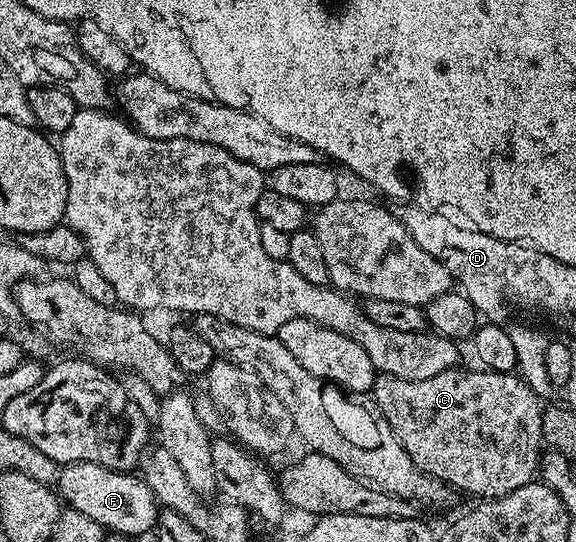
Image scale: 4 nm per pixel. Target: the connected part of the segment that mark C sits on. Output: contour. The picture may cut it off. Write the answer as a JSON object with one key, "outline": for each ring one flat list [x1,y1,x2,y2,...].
{"outline":[[455,368,428,380,404,380,391,374,378,374,372,391,373,405,388,420,396,440,412,456,412,464,425,474,436,476,455,491,475,494,478,500,503,498,508,492,535,481,540,470,543,403,517,373,485,368]]}

